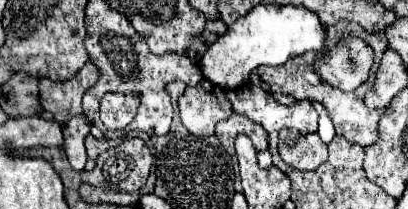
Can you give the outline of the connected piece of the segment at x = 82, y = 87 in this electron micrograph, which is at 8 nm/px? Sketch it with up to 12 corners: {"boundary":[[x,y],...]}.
{"boundary":[[91,61],[65,83],[41,79],[41,107],[57,123],[81,115],[97,81]]}

